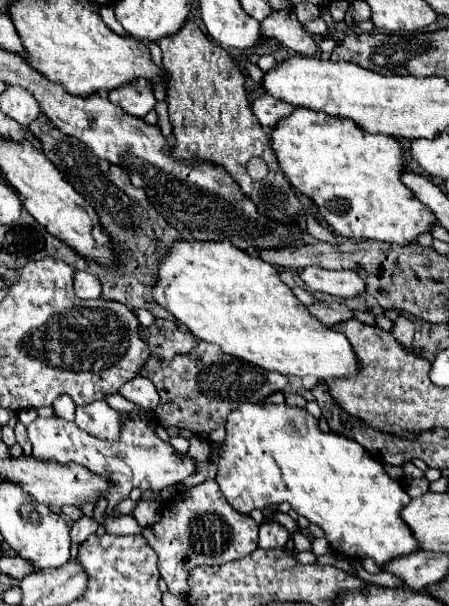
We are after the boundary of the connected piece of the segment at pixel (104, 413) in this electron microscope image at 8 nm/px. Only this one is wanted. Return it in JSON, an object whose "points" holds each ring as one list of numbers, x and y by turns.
{"points":[[105,399,77,407,77,427,97,439,119,439,121,437,121,413,115,411]]}

